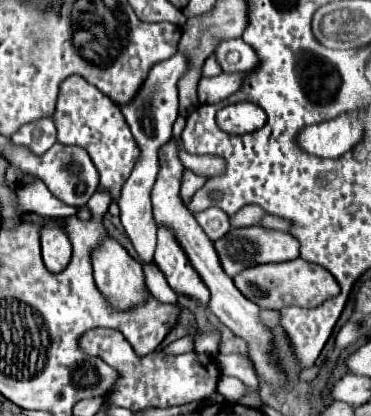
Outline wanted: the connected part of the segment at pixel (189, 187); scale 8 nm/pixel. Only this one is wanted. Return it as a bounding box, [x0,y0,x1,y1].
[180,169,206,203]

